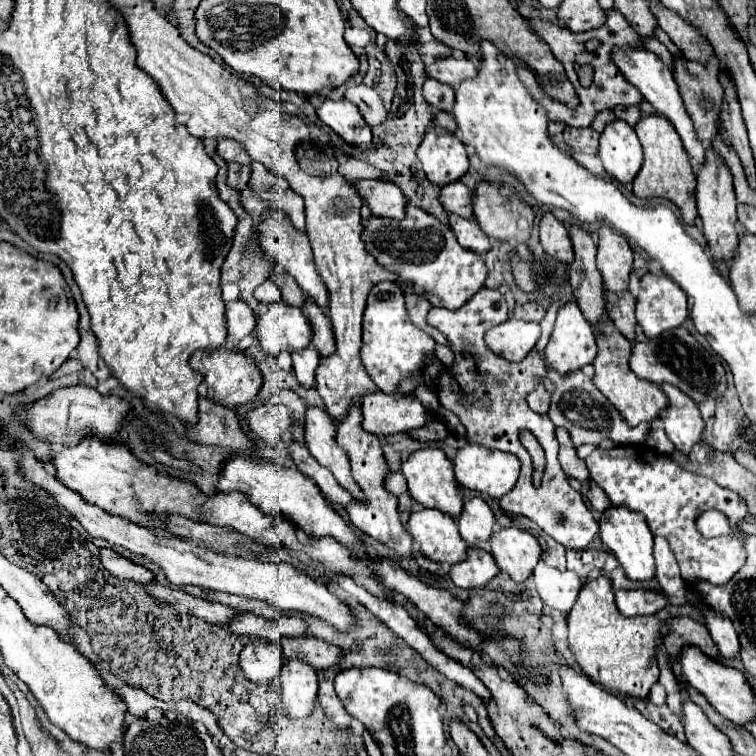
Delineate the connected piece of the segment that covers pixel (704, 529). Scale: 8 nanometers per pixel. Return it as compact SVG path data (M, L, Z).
M707 510L697 518L697 530L703 536L723 536L733 534L729 518L719 510Z

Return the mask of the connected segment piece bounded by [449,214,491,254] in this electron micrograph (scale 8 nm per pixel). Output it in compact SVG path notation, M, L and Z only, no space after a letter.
M449 214L449 226L455 232L461 246L477 254L485 254L491 248L491 240L485 236L485 232L479 228L475 220L465 220L457 214Z

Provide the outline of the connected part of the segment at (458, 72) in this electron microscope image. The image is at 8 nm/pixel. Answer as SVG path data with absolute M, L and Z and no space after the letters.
M443 58L437 60L435 64L427 66L427 74L443 84L449 84L453 88L457 88L463 80L467 78L475 78L477 76L477 68L473 66L473 62L469 58Z

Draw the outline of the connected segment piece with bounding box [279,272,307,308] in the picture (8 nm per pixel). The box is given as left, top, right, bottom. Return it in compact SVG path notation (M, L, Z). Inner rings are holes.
M281 272L281 274L283 274L283 282L279 282L279 288L281 288L283 300L287 304L291 304L291 306L301 308L305 304L305 300L307 300L307 294L301 290L301 286L295 282L293 276L289 276L285 272Z

